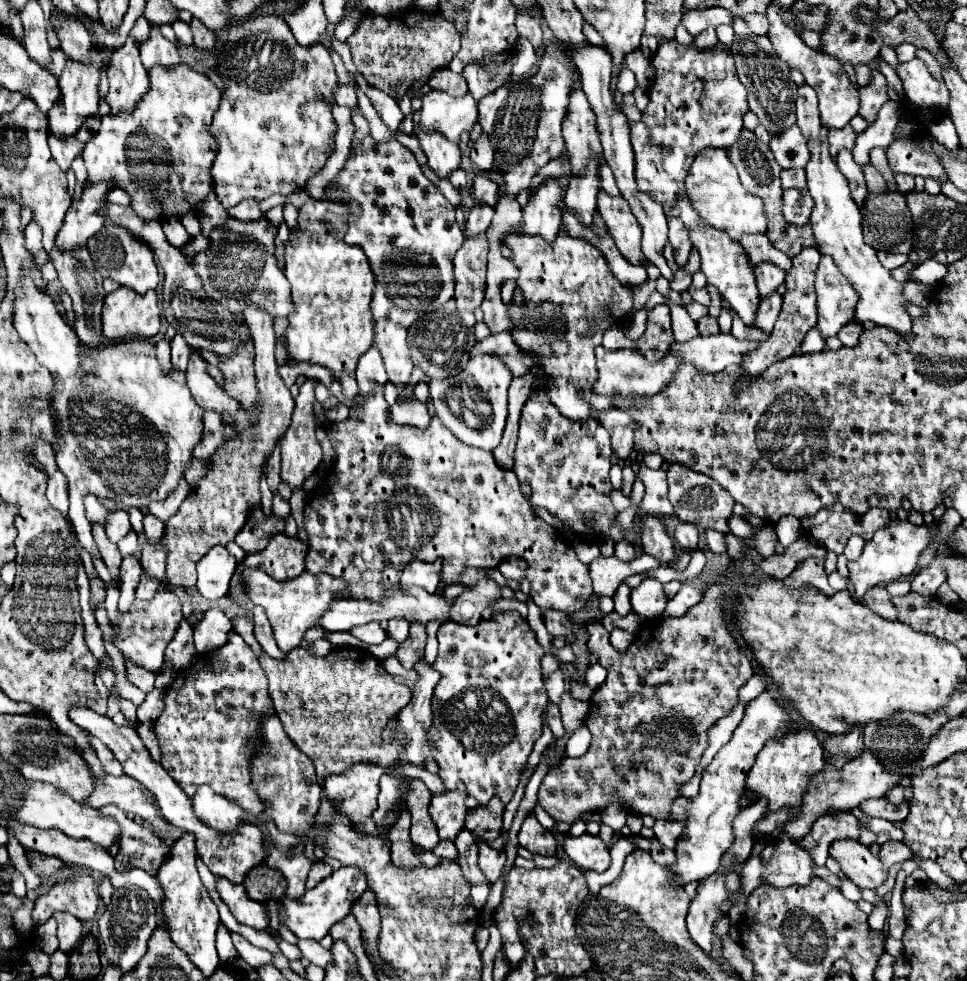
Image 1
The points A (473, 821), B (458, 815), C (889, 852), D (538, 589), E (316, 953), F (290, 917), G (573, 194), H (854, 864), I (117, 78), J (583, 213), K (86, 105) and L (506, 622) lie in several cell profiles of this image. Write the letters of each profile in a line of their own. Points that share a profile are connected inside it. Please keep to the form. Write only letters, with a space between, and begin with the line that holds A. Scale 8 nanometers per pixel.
A
B
C
D
E
F
G J
H
I
K
L

